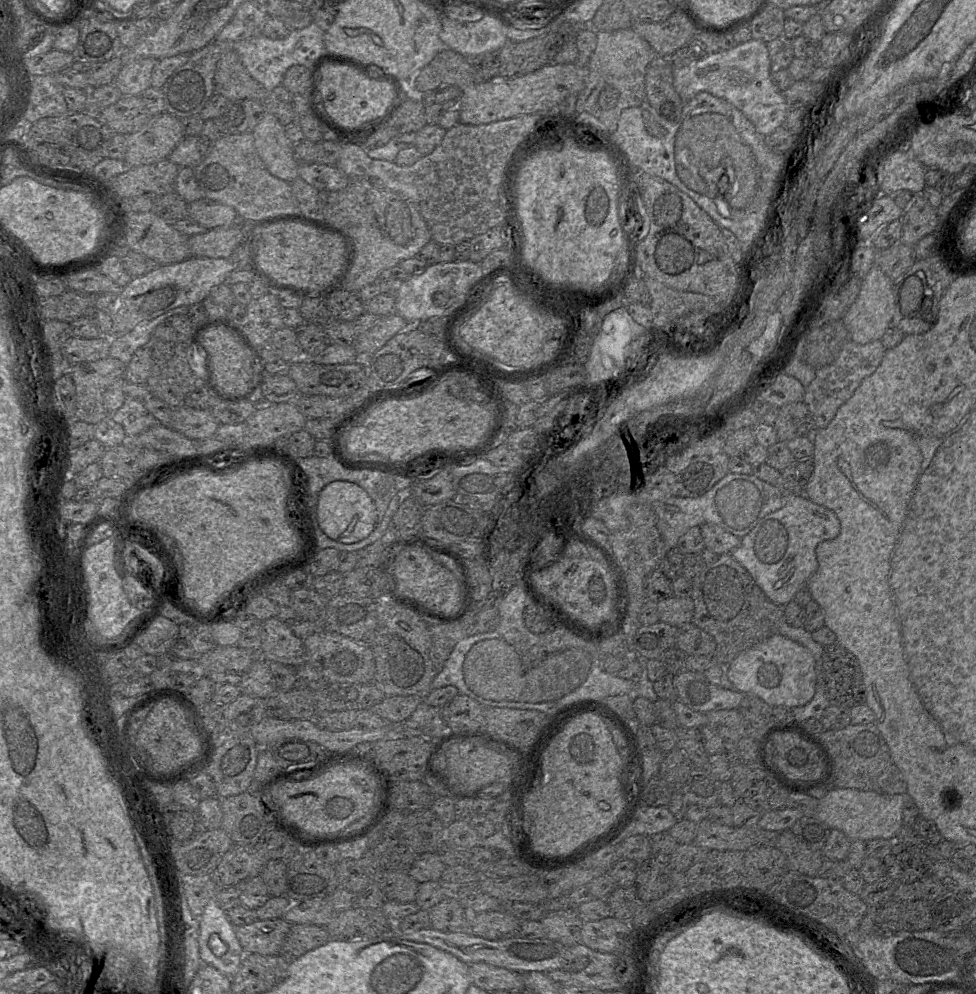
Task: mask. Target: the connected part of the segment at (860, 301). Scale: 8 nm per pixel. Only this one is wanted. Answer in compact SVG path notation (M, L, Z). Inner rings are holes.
M873 265L862 282L857 298L842 318L850 340L859 344L881 340L891 326L896 301L894 282L877 265Z

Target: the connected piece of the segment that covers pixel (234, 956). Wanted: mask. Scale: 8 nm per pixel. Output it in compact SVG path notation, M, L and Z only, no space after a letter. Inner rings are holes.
M215 898L205 906L199 917L198 951L202 965L212 966L221 974L231 978L237 973L245 953L226 912L217 905Z

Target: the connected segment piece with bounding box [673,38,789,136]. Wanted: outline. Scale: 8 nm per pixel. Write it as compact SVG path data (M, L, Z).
M751 38L729 50L701 55L687 66L673 68L674 88L684 101L690 100L699 92L708 92L725 99L752 122L759 134L768 136L783 124L789 106L771 79L771 55L766 43Z

